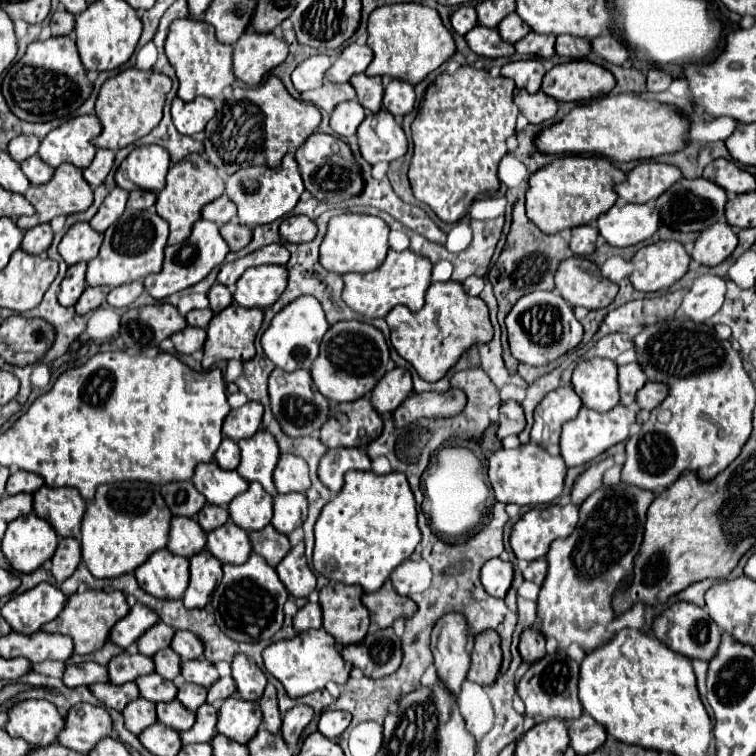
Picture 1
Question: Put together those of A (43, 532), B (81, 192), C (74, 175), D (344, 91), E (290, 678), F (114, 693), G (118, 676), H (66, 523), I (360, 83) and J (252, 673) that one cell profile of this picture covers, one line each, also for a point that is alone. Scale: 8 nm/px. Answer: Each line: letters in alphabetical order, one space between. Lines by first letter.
A
B C
D
E
F
G
H
I
J

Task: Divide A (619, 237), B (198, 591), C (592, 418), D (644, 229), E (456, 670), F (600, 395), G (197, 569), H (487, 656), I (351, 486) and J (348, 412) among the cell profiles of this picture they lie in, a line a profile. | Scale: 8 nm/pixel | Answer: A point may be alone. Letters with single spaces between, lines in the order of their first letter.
A D
B G
C
E
F
H
I
J

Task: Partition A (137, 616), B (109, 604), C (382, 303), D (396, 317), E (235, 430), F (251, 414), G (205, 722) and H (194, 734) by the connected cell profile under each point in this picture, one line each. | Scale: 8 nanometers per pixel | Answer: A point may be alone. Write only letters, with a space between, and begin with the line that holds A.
A
B
C
D
E F
G H

